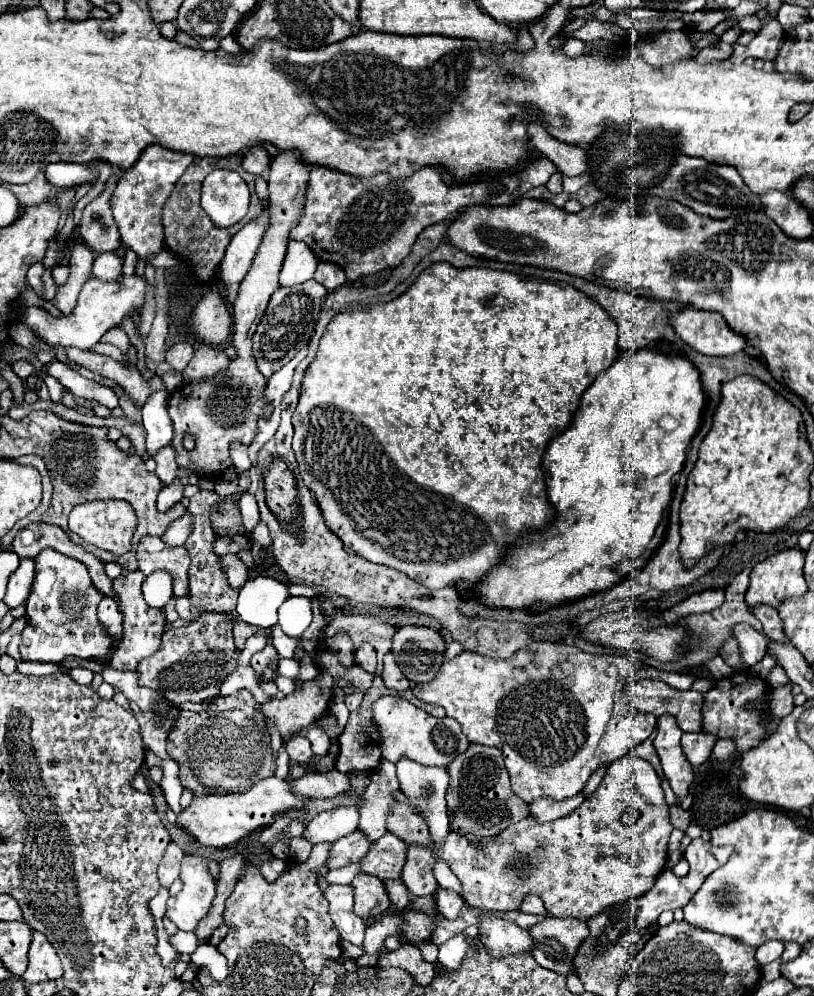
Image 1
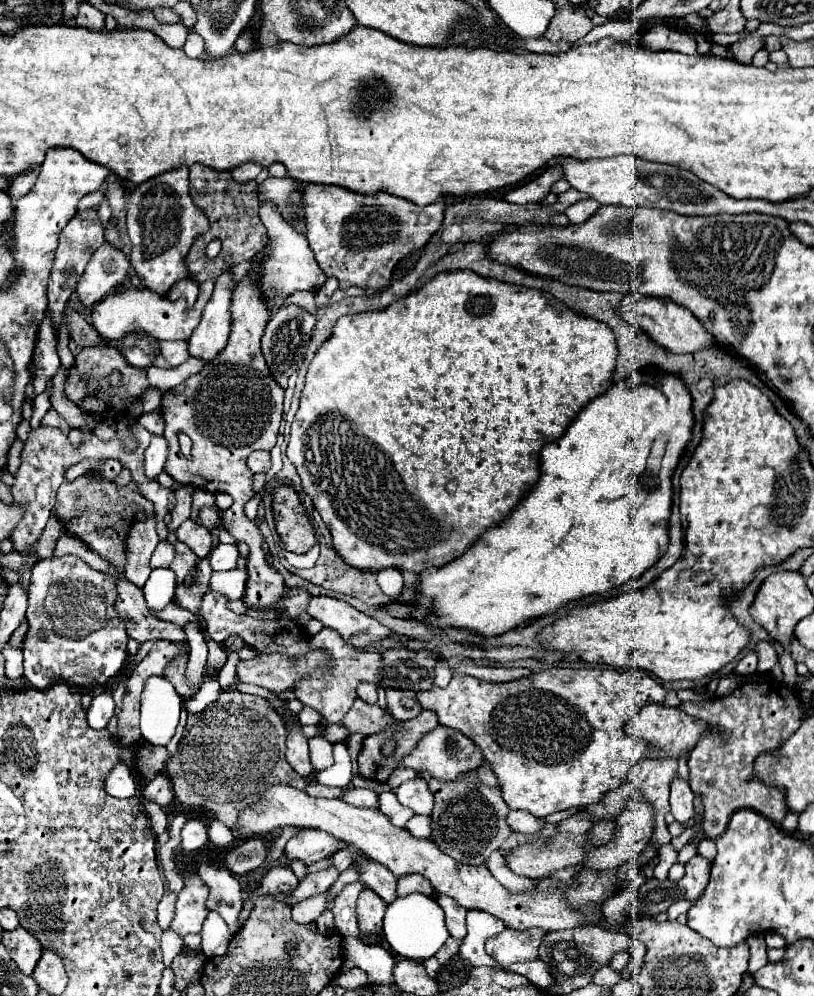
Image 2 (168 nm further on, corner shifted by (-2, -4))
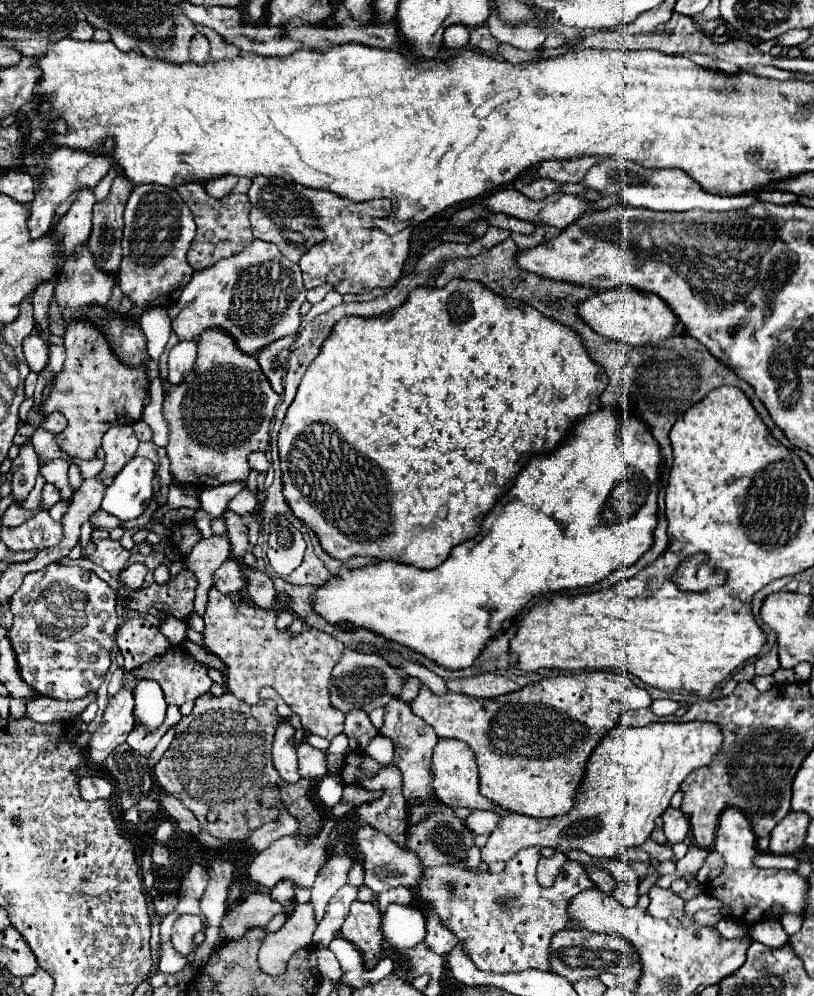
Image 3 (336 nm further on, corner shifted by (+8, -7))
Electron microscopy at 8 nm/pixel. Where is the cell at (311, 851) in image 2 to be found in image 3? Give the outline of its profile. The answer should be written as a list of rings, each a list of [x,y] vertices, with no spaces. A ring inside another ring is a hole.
[[[327,819],[324,823],[324,827],[321,830],[321,837],[313,839],[313,841],[301,841],[297,837],[281,837],[277,841],[273,841],[265,851],[257,853],[249,867],[247,867],[247,875],[253,883],[257,885],[263,885],[267,889],[273,889],[277,881],[283,881],[283,879],[291,879],[295,881],[299,887],[303,889],[311,889],[313,883],[315,883],[315,877],[317,877],[317,871],[321,869],[321,865],[325,863],[327,859],[327,847],[325,847],[330,837],[335,833],[336,822],[334,819]]]

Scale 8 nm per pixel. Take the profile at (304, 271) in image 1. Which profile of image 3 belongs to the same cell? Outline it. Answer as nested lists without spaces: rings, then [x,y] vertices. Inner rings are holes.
[[[255,239],[249,247],[245,247],[241,253],[221,259],[211,267],[205,267],[201,271],[195,271],[191,281],[187,283],[185,291],[177,299],[173,307],[169,307],[169,317],[173,323],[173,331],[181,341],[185,339],[197,339],[201,331],[205,329],[221,329],[227,335],[233,337],[237,343],[237,349],[241,349],[245,355],[257,355],[261,347],[267,347],[269,343],[283,339],[285,335],[295,335],[301,323],[299,307],[305,301],[307,289],[301,281],[301,269],[299,265],[291,263],[281,255],[277,245],[265,243]]]

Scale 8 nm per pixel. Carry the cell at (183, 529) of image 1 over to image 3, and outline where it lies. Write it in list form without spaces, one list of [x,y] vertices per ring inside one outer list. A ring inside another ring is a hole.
[[[133,563],[121,571],[121,583],[125,589],[139,589],[145,581],[147,567],[141,563]]]

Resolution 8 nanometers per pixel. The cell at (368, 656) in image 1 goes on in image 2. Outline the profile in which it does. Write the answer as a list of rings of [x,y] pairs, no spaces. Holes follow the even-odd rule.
[[[359,682],[357,696],[365,702],[377,702],[377,686],[373,682]]]

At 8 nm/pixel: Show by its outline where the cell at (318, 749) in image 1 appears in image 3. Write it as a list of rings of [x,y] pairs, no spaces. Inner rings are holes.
[[[301,743],[297,747],[299,755],[299,773],[305,779],[321,779],[327,775],[327,765],[325,765],[325,753],[321,749],[311,747],[309,743]]]

